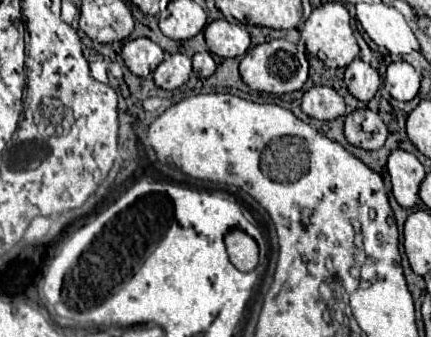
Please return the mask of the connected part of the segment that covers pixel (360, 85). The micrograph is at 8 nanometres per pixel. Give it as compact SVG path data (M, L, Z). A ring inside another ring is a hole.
M354 59L344 73L344 83L350 91L352 97L356 97L358 101L368 103L376 91L380 89L380 75L376 69L372 69L368 63L364 63L362 59Z

